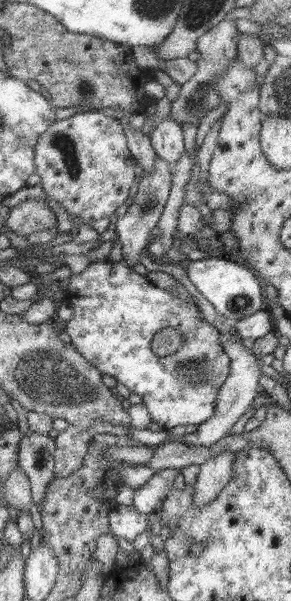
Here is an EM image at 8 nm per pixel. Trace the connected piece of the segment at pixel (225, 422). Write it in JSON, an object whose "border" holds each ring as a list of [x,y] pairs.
{"border":[[[222,335],[222,347],[226,353],[230,355],[230,372],[226,381],[222,384],[221,389],[218,390],[217,406],[214,408],[214,417],[209,418],[207,422],[199,424],[197,430],[193,434],[185,436],[181,439],[183,443],[199,446],[209,447],[215,445],[227,437],[229,431],[232,430],[234,424],[249,410],[252,406],[255,396],[260,392],[261,384],[261,369],[257,365],[257,359],[251,349],[251,342],[243,338],[237,341],[235,337]]]}

